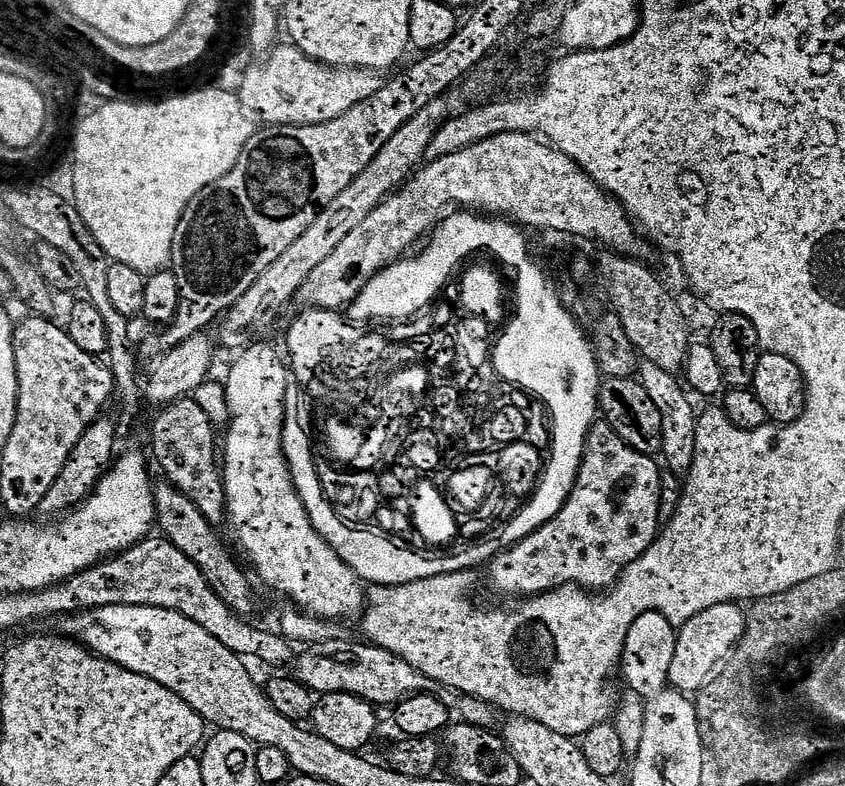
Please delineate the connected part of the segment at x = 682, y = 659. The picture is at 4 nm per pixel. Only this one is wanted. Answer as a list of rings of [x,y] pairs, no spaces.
[[[739,603],[710,606],[700,613],[700,620],[690,619],[679,629],[673,662],[670,663],[668,684],[683,694],[696,694],[714,676],[743,638],[745,609]]]

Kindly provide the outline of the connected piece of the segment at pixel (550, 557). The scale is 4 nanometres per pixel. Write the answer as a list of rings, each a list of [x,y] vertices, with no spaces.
[[[596,422],[585,443],[580,473],[561,512],[524,541],[501,552],[491,561],[492,584],[504,596],[527,598],[556,588],[579,586],[585,590],[608,590],[627,568],[647,550],[662,528],[660,520],[660,468],[651,455],[644,455],[620,440],[608,423]]]

